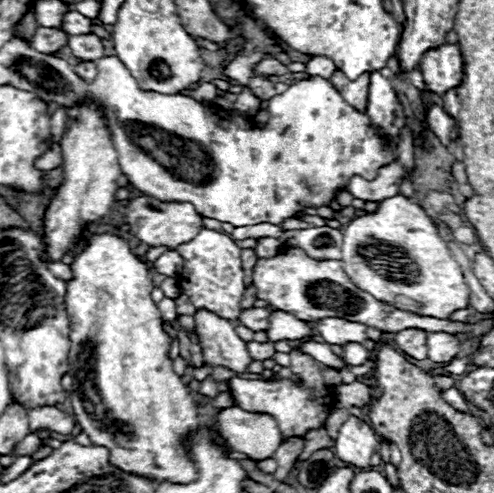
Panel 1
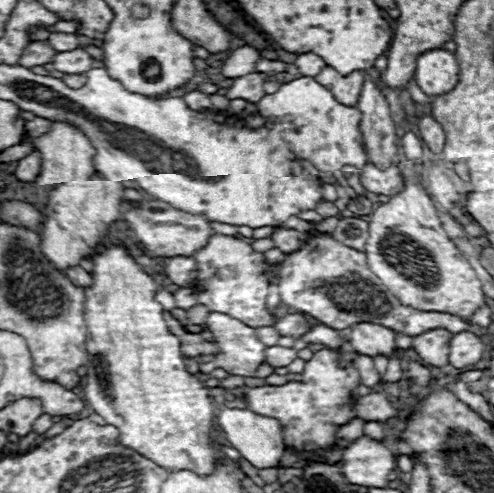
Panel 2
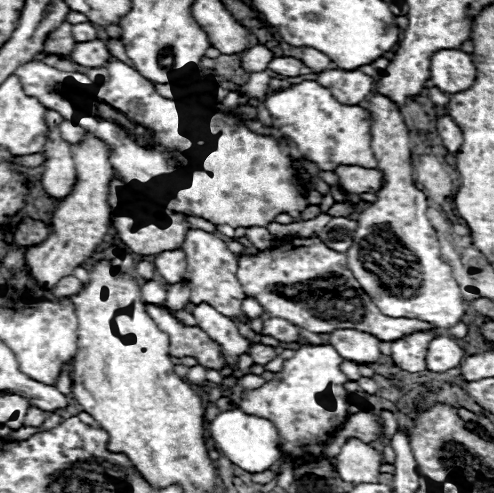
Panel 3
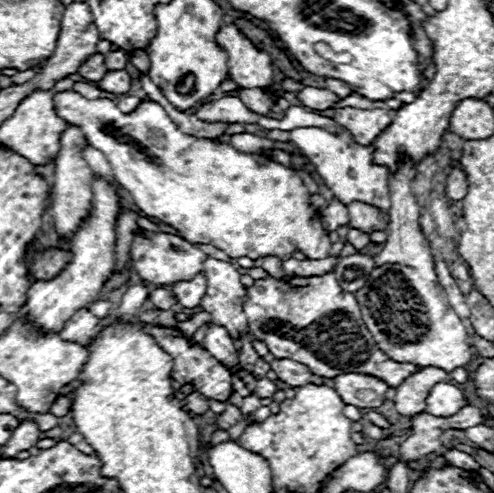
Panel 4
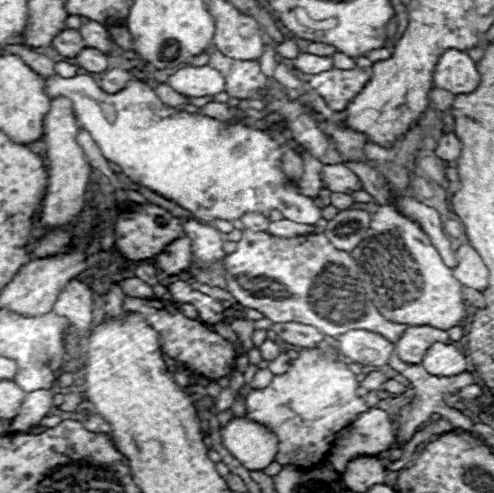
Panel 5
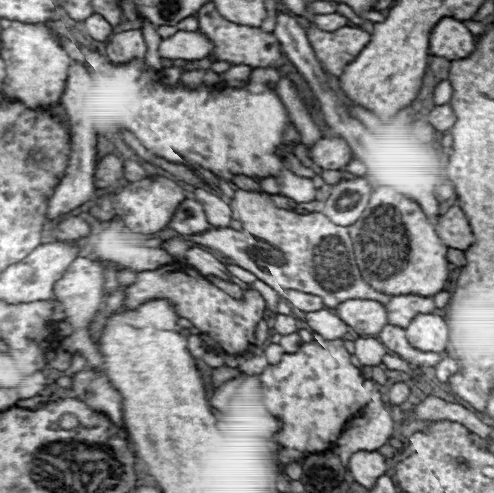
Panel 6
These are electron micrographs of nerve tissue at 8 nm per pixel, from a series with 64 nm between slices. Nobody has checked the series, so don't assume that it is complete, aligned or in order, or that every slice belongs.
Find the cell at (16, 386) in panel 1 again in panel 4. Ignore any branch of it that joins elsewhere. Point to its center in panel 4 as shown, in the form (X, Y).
(42, 366)

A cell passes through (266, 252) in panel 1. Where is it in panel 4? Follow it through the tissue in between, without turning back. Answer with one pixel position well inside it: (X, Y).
(274, 266)

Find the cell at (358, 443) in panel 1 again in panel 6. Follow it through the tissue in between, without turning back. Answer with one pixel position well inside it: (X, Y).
(365, 467)

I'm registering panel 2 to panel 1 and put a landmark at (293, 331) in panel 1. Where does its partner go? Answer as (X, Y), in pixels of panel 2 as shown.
(320, 337)

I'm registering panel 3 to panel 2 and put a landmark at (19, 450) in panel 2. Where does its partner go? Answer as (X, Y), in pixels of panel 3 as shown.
(10, 446)

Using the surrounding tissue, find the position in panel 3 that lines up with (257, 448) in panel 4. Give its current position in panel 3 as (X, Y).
(263, 414)

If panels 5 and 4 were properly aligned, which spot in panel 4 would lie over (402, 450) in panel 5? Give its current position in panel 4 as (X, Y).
(398, 492)

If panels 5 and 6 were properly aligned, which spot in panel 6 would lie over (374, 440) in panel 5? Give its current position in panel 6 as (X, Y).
(374, 428)

